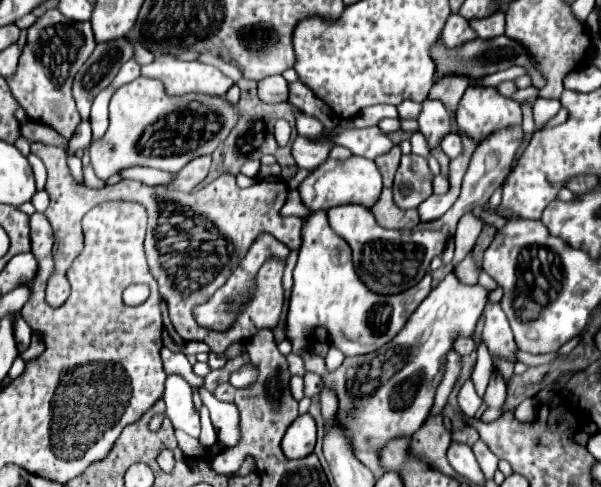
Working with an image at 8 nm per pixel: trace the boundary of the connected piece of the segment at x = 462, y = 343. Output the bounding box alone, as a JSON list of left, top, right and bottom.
[454,338,478,356]

